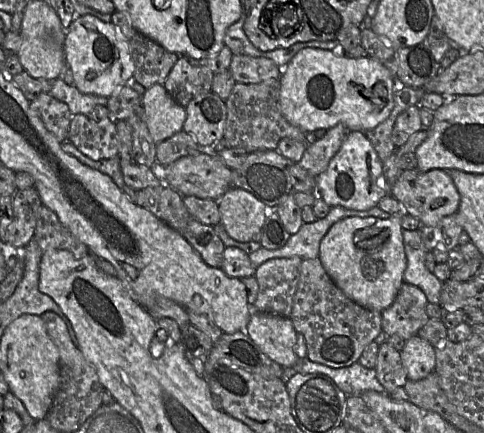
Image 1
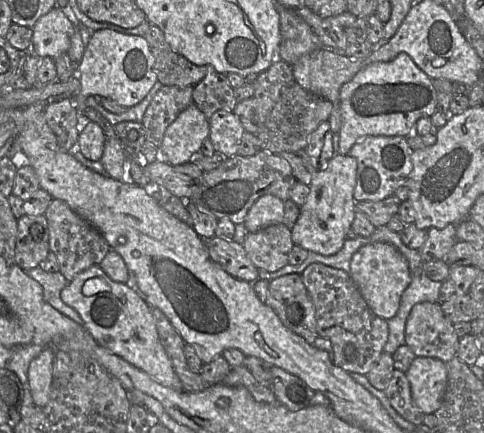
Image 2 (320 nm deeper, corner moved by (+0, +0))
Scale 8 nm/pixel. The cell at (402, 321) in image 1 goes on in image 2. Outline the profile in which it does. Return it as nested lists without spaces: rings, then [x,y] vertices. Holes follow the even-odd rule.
[[[421,302],[412,308],[406,321],[405,344],[416,357],[431,357],[448,363],[457,356],[459,341],[440,302]]]

